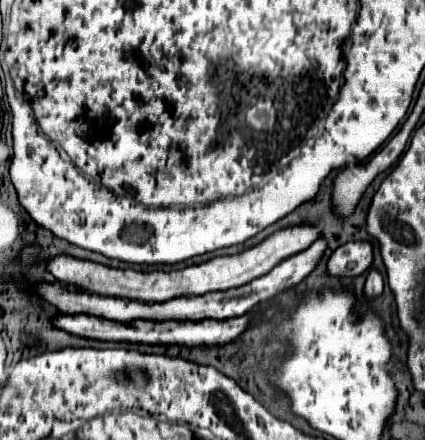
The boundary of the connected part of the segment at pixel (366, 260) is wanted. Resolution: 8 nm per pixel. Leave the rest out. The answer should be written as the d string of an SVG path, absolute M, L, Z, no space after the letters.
M348 242L328 258L328 276L354 278L372 264L372 246L368 242Z

